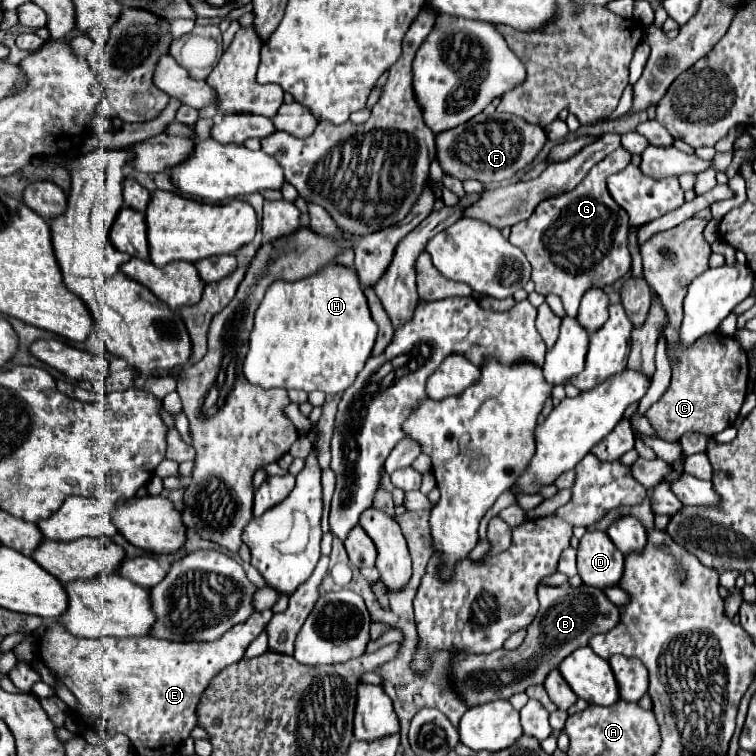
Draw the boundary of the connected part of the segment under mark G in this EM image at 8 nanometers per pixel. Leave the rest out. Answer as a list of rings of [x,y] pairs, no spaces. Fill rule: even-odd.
[[[623,147],[615,149],[603,161],[599,161],[573,191],[541,201],[527,221],[521,221],[511,227],[509,241],[527,255],[533,269],[531,279],[535,283],[535,291],[543,295],[555,293],[557,297],[561,297],[567,315],[571,317],[577,315],[579,301],[587,289],[591,287],[603,289],[605,285],[611,285],[617,279],[625,277],[627,271],[631,269],[631,253],[627,249],[629,219],[627,219],[627,213],[611,199],[607,191],[607,177],[611,173],[619,173],[623,167],[627,167],[627,163],[631,163],[631,153]]]

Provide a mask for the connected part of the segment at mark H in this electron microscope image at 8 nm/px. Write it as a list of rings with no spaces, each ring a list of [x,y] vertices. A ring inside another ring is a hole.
[[[329,263],[319,273],[301,281],[275,281],[261,305],[255,311],[255,323],[249,339],[249,353],[243,363],[243,375],[249,383],[261,385],[263,389],[299,389],[305,393],[341,393],[345,391],[363,369],[367,357],[373,351],[377,337],[377,325],[371,319],[367,299],[357,281],[357,275],[341,265]]]

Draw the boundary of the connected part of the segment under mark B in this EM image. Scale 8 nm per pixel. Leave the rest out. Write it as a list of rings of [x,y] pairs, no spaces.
[[[539,587],[539,611],[533,623],[527,627],[527,637],[515,651],[497,649],[489,655],[465,655],[455,653],[455,689],[467,705],[481,705],[495,699],[509,699],[515,693],[523,693],[531,685],[545,681],[547,673],[557,669],[559,663],[575,649],[585,647],[597,633],[605,633],[619,623],[619,611],[595,587]]]

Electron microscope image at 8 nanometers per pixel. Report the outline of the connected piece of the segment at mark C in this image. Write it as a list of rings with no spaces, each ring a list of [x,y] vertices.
[[[721,333],[703,335],[703,339],[697,339],[679,355],[679,363],[673,367],[671,385],[665,395],[649,407],[647,419],[665,441],[677,441],[687,431],[713,437],[735,423],[747,395],[747,381],[749,359],[739,339]]]

